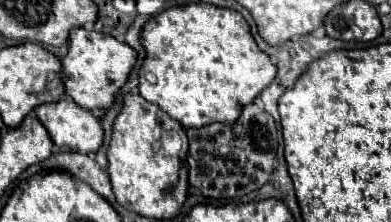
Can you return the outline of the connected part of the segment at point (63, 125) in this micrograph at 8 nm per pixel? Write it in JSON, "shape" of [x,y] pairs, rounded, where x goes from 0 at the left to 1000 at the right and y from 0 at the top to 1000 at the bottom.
{"shape":[[[184,446],[97,473],[87,509],[153,680],[179,671],[205,689],[240,689],[261,653],[266,590],[256,545],[230,500],[184,464]]]}

